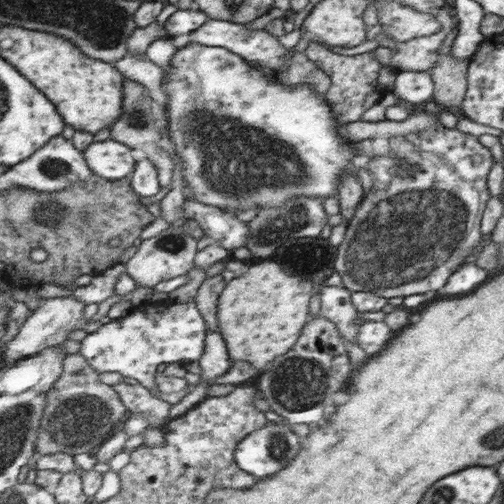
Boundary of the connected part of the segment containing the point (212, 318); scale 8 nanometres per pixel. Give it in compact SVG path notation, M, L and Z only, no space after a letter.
M211 276L206 278L196 296L196 302L201 314L208 323L208 328L211 328L211 330L217 332L217 334L221 334L219 318L217 318L217 312L219 312L219 310L217 310L217 304L219 304L219 296L221 296L223 288L225 288L223 276Z

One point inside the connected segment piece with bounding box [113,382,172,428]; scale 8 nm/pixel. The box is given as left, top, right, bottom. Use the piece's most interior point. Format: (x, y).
(137, 398)

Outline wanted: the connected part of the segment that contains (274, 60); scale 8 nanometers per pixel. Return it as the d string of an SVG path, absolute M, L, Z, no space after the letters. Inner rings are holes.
M210 19L205 25L197 28L191 34L176 37L174 44L178 49L187 48L189 44L203 44L205 46L227 48L231 52L239 54L249 63L273 72L285 66L285 59L287 59L287 54L289 54L289 50L283 48L281 42L271 34L268 34L264 29L253 30L249 25L235 24L227 20L216 19Z

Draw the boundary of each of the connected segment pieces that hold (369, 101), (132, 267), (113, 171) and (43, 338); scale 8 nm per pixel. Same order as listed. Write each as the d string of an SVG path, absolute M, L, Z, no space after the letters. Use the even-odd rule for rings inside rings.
M313 42L305 52L307 58L324 71L331 80L331 86L323 95L329 101L329 105L334 108L340 124L360 121L368 108L371 108L383 96L383 88L377 82L377 72L382 65L373 58L374 52L363 52L357 56L341 56L341 54L331 52L325 45ZM357 92L363 94L361 104L345 104L345 98L349 98L351 94L357 94Z
M183 226L168 227L160 230L159 234L141 242L137 252L126 262L127 273L135 279L141 287L155 288L157 284L185 276L196 267L196 257L200 250L198 240L189 236Z
M115 139L91 143L84 155L94 174L110 181L127 178L137 164L131 147Z
M72 295L69 297L55 297L48 299L43 306L38 307L31 316L24 320L21 330L5 344L5 360L4 365L15 364L23 358L35 356L47 348L58 346L67 340L69 332L75 330L75 326L83 321L83 313L85 313L85 302L81 302L79 298Z

